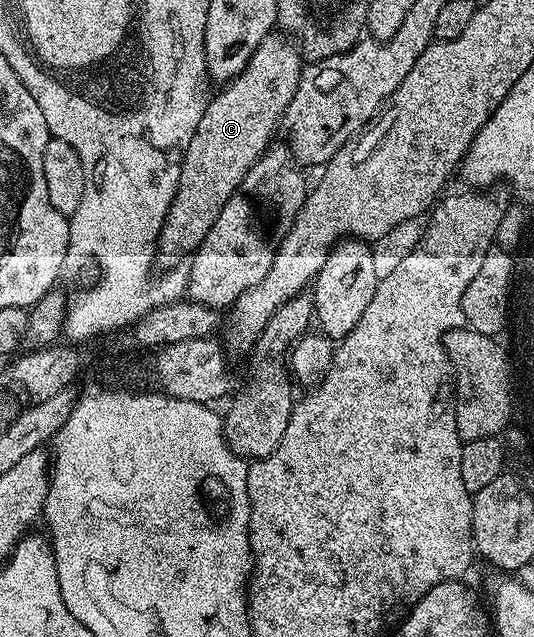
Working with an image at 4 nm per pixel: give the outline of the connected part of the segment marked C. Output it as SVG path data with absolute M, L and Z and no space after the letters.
M271 33L266 39L259 45L259 49L251 57L251 61L247 61L247 65L242 71L234 77L233 80L224 84L220 88L221 92L212 100L211 98L206 102L204 111L201 112L201 120L199 125L195 129L195 133L191 137L191 141L187 145L185 150L185 156L183 157L183 165L181 166L181 172L179 173L179 185L177 186L177 192L175 197L171 201L171 209L167 213L167 217L163 221L161 226L161 232L157 238L157 245L160 254L165 255L185 255L184 257L192 256L197 247L203 241L203 237L207 237L207 233L215 225L215 217L219 217L219 213L223 213L223 205L227 205L227 201L232 195L238 194L242 190L241 182L244 184L249 177L249 170L252 169L254 163L265 154L267 148L270 146L271 140L269 138L273 135L273 130L276 129L277 123L282 122L287 105L291 101L291 97L295 97L295 89L299 85L301 76L303 74L303 56L294 40L286 37L281 33Z

